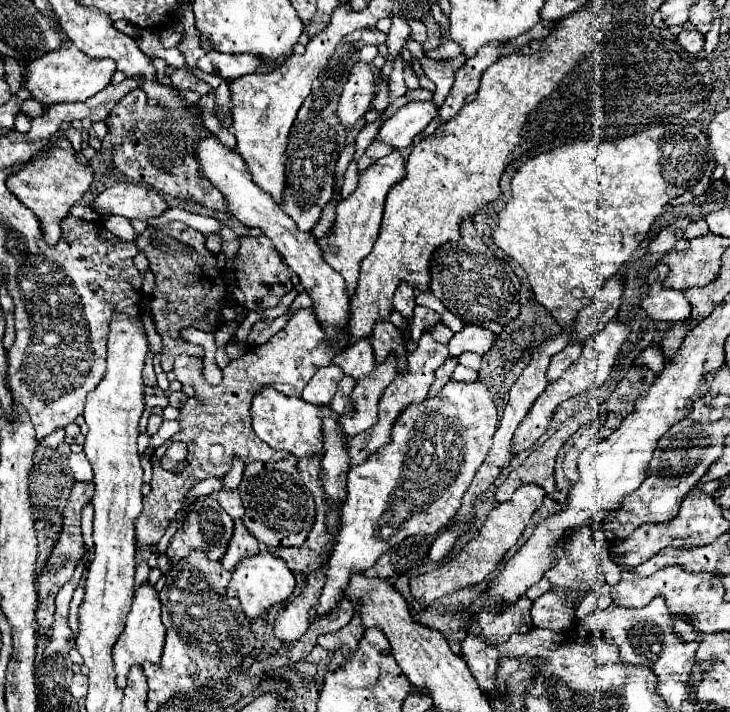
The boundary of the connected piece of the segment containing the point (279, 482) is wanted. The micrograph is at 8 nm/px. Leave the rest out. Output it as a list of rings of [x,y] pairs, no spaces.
[[[285,456],[275,462],[273,468],[251,468],[251,464],[247,464],[239,484],[239,496],[245,506],[245,516],[241,518],[243,526],[267,548],[299,546],[311,532],[315,522],[315,502],[311,492],[303,486],[295,456]]]

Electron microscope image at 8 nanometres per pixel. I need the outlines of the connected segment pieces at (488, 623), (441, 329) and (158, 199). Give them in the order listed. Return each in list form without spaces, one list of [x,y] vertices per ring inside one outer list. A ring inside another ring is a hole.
[[[519,598],[513,606],[503,610],[497,616],[489,616],[487,612],[479,614],[481,634],[485,636],[489,646],[499,646],[509,640],[511,634],[527,634],[533,628],[531,620],[531,602],[527,598]]]
[[[435,324],[435,326],[429,326],[429,328],[425,328],[425,332],[429,332],[437,342],[441,342],[441,344],[447,344],[449,340],[451,340],[451,336],[453,336],[453,332],[447,328],[447,326],[443,326],[443,324]]]
[[[131,182],[107,188],[95,198],[93,206],[99,212],[119,214],[129,220],[147,220],[153,216],[161,216],[169,208],[163,194]]]

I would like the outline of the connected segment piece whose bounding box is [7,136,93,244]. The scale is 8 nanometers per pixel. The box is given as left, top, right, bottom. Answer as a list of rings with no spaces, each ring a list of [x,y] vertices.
[[[61,136],[53,142],[47,152],[39,152],[25,168],[7,178],[7,188],[41,220],[41,228],[47,244],[55,244],[61,238],[61,220],[69,214],[69,210],[77,204],[77,200],[89,190],[93,182],[93,170],[87,164],[81,164],[75,158],[75,150],[71,142]]]

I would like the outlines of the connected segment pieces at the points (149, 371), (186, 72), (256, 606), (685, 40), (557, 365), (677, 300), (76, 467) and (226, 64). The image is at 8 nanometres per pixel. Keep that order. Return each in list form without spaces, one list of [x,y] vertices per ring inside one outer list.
[[[149,352],[147,362],[145,362],[145,370],[143,370],[143,382],[145,382],[145,386],[149,386],[149,388],[157,388],[157,378],[155,378],[155,370],[153,370],[153,366],[151,366],[151,360],[153,360],[153,354]]]
[[[177,68],[177,70],[171,74],[171,82],[173,82],[173,86],[175,86],[177,90],[195,90],[195,92],[199,92],[201,96],[205,96],[205,94],[211,90],[211,86],[205,84],[203,80],[199,80],[189,68]]]
[[[261,550],[257,556],[239,562],[235,572],[231,574],[231,582],[227,588],[227,596],[235,596],[239,600],[249,620],[259,618],[275,604],[283,604],[293,592],[295,592],[295,576],[287,570],[287,564],[275,558],[269,550]]]
[[[683,30],[683,32],[679,34],[679,44],[681,44],[687,52],[697,54],[697,52],[703,50],[705,36],[703,36],[701,32],[697,32],[697,30]]]
[[[571,342],[567,344],[561,352],[557,352],[555,356],[551,356],[551,364],[549,364],[549,370],[547,370],[547,380],[555,380],[559,378],[567,366],[581,354],[581,344],[579,342]]]
[[[659,282],[653,284],[653,294],[647,298],[641,298],[643,310],[653,320],[665,320],[665,322],[681,322],[691,316],[691,306],[687,298],[677,290],[665,290]]]
[[[69,454],[69,468],[73,470],[73,476],[75,480],[93,480],[93,470],[91,470],[91,464],[87,462],[85,454]]]
[[[207,52],[197,66],[207,72],[221,78],[241,78],[245,74],[251,74],[259,68],[263,58],[255,54],[223,54],[223,52]]]

